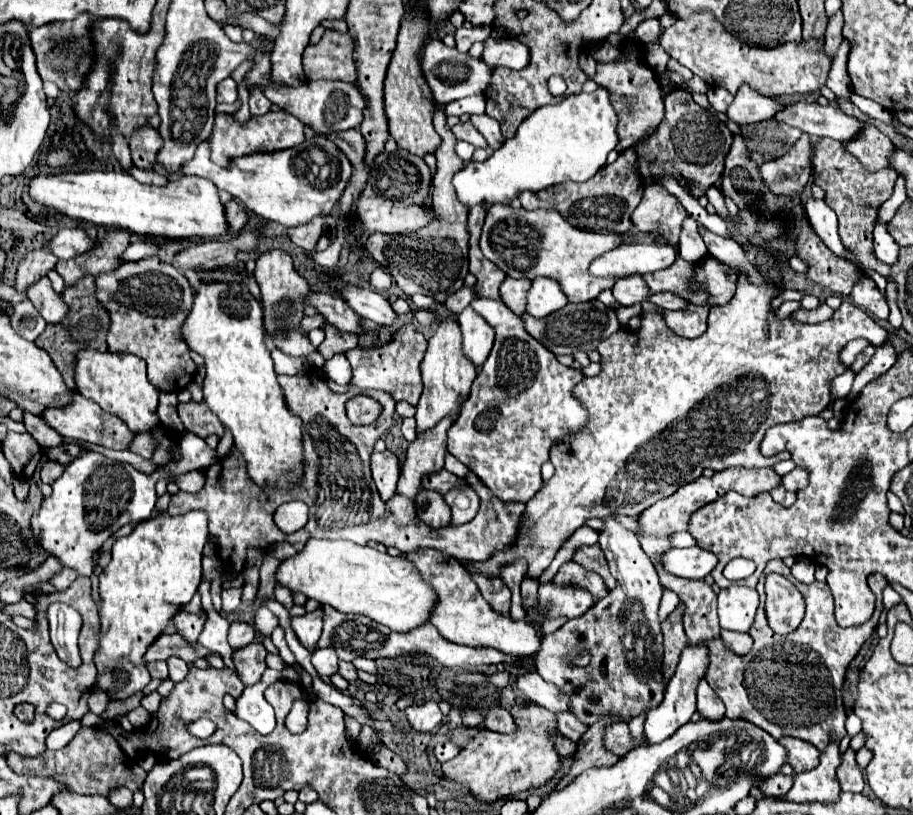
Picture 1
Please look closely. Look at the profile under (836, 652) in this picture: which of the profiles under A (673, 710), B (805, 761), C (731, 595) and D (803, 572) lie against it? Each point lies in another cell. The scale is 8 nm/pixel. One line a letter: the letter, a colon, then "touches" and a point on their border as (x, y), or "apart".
A: touches (708, 661)
B: touches (802, 740)
C: touches (756, 610)
D: touches (798, 579)

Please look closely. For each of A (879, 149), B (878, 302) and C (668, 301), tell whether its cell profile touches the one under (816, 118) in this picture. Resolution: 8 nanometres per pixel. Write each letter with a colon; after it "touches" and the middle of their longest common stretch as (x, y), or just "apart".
A: touches (855, 136)
B: apart
C: apart

